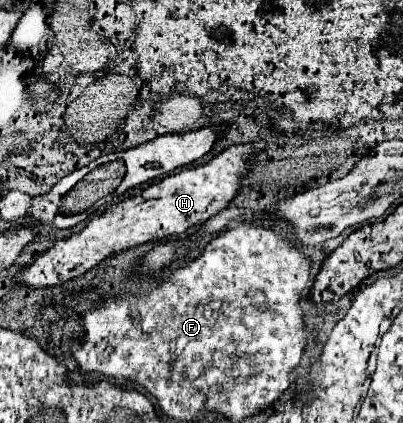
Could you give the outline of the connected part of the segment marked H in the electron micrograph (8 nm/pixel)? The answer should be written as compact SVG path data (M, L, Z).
M257 142L255 146L231 146L229 150L223 150L203 166L185 168L177 174L169 174L163 180L145 188L141 194L125 198L119 204L113 204L103 216L93 218L85 230L73 234L71 238L55 242L55 246L41 254L29 268L17 272L17 284L25 284L31 288L61 284L81 276L113 252L149 240L159 240L169 234L183 234L193 226L201 226L205 220L215 216L221 208L225 208L231 202L231 198L239 190L239 174L245 172L243 164L247 156L263 148L263 142Z

